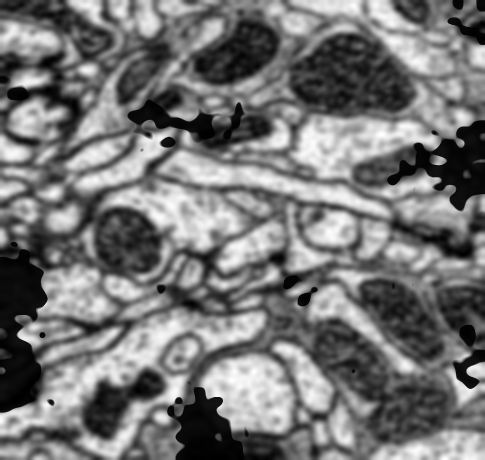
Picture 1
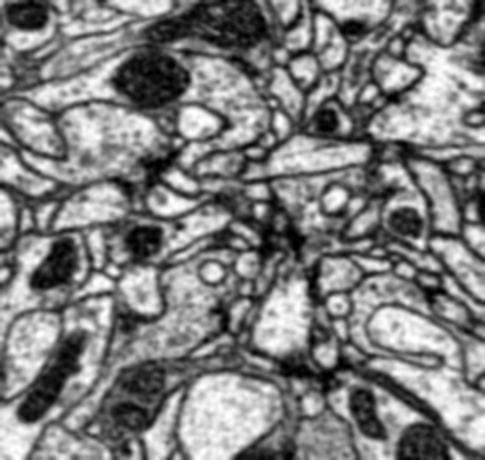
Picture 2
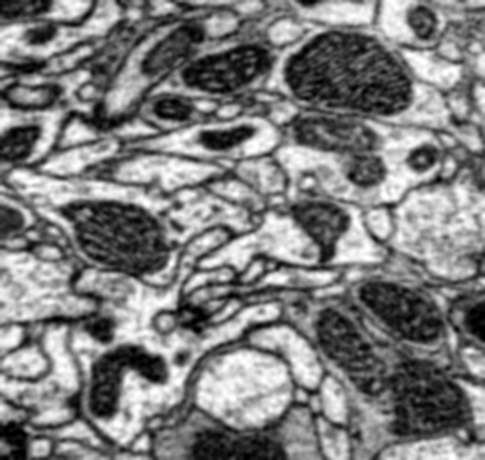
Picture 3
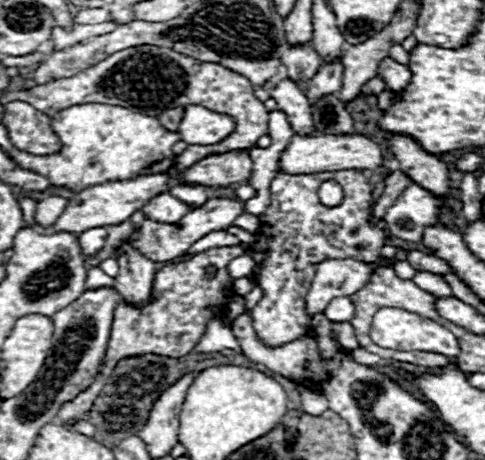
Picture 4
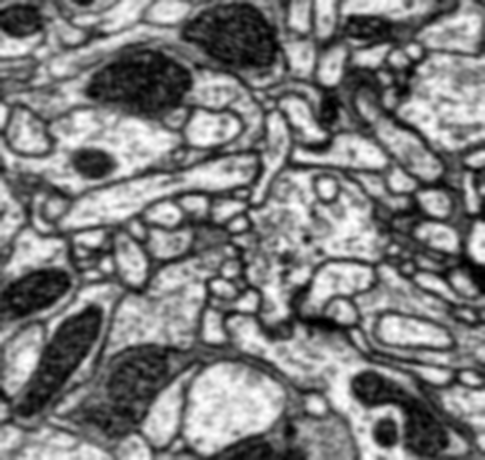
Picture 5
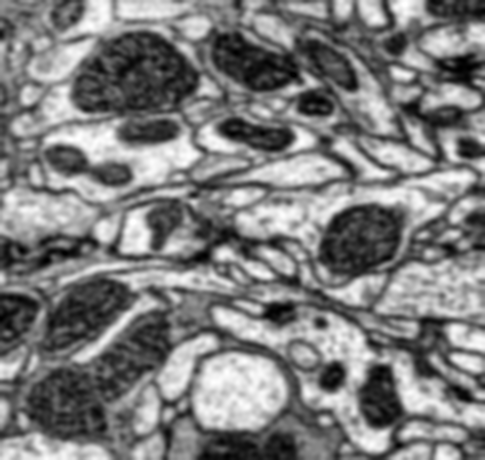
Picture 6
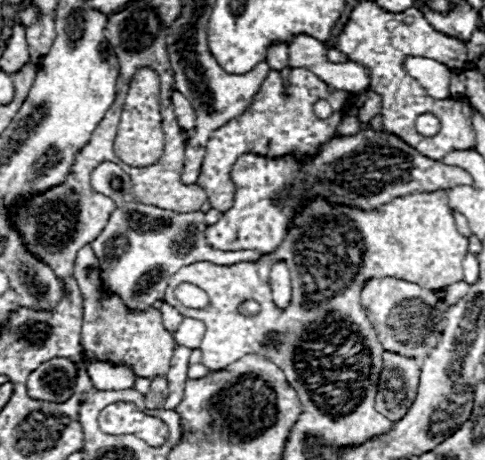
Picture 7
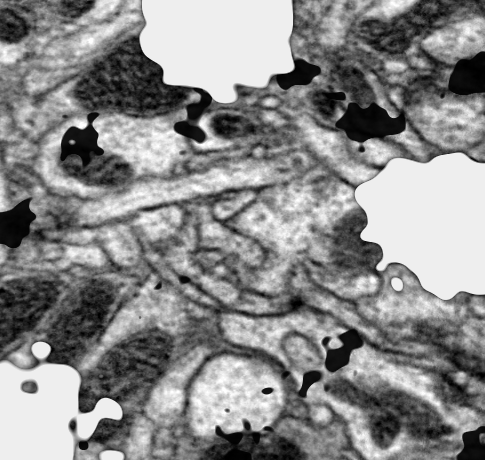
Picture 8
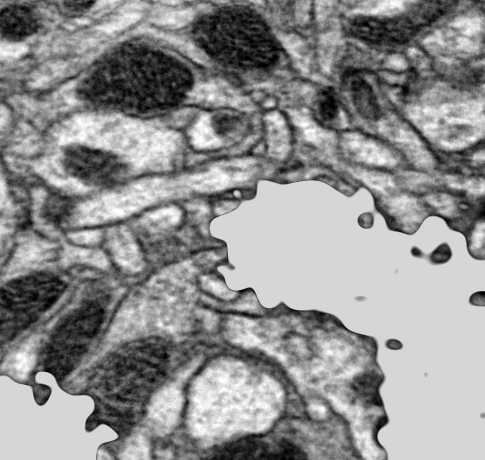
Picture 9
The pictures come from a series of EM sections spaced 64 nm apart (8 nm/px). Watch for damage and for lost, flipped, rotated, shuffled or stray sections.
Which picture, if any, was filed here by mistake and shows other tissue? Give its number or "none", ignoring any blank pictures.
7

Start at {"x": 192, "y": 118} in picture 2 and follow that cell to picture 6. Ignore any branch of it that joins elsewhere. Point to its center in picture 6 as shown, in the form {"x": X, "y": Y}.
{"x": 240, "y": 135}

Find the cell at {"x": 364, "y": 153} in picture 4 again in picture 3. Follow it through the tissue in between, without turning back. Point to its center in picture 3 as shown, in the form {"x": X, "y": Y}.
{"x": 72, "y": 162}

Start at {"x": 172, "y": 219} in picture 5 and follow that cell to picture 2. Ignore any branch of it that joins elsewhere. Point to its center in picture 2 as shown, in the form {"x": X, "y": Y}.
{"x": 163, "y": 203}

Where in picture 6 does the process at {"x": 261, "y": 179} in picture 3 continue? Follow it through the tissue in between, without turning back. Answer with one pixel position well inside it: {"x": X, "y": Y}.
{"x": 214, "y": 166}

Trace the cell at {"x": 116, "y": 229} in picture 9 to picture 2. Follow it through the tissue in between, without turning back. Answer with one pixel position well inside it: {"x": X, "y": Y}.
{"x": 139, "y": 288}

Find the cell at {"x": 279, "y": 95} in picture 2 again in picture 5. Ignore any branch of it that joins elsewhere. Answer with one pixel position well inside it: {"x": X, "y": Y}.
{"x": 306, "y": 131}

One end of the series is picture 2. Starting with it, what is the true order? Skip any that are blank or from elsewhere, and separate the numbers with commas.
2, 4, 5, 9, 8, 1, 6, 3

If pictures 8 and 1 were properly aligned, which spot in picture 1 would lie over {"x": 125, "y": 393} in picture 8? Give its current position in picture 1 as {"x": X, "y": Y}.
{"x": 359, "y": 393}

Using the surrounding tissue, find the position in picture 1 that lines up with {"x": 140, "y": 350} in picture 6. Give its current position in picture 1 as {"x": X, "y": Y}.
{"x": 344, "y": 350}

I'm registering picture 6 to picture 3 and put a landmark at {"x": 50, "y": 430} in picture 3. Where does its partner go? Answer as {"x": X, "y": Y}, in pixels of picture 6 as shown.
{"x": 434, "y": 430}

